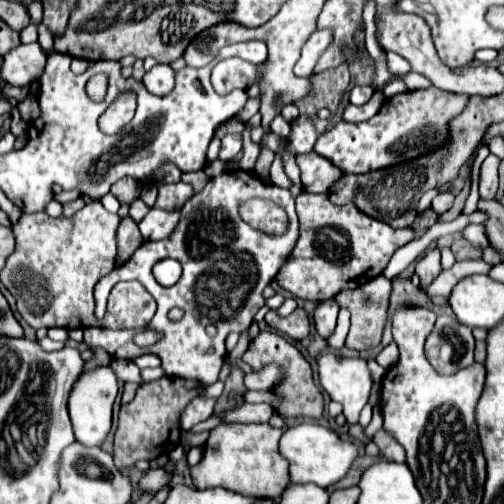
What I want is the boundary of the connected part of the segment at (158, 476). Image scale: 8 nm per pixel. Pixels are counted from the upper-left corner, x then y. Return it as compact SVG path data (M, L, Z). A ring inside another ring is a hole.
M149 469L145 477L139 481L143 491L159 491L171 481L171 475L165 469Z

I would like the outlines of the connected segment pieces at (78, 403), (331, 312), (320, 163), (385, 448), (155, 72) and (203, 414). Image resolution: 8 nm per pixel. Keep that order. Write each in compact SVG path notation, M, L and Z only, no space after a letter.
M97 367L89 373L83 373L69 397L69 415L75 431L75 439L87 447L101 447L107 439L107 433L111 431L113 405L117 397L117 373L111 367Z
M333 299L319 303L319 307L315 309L315 317L313 317L315 329L321 337L327 339L333 333L335 323L337 323L337 311L339 311L339 307L333 303Z
M319 153L299 155L297 165L301 169L301 181L307 193L327 193L329 187L343 175L331 161L327 161Z
M379 429L379 431L375 433L373 441L377 443L379 451L381 451L385 457L389 457L389 459L393 459L393 461L397 461L397 463L403 463L403 461L405 461L405 449L403 449L403 447L395 441L395 437L391 437L391 433L387 433L385 429Z
M155 65L143 75L143 85L153 95L167 95L175 87L175 71L169 65Z
M195 397L195 399L191 399L191 403L181 413L181 429L187 431L195 423L201 423L201 421L209 419L213 415L215 403L217 403L217 399L211 399L211 397Z

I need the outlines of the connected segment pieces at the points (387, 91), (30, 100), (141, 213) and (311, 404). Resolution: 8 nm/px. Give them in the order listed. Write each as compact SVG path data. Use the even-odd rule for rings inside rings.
M393 79L391 83L387 83L385 87L383 87L383 95L389 99L389 97L393 97L393 95L399 95L399 93L403 93L407 87L405 87L405 83L401 81L401 79Z
M35 95L27 97L25 101L21 101L17 105L17 109L19 109L19 113L21 113L21 117L25 121L35 121L41 115L41 109L39 109L39 103L37 103L37 97Z
M135 199L135 201L131 203L129 215L131 215L131 217L135 217L135 221L139 223L139 221L141 221L141 217L145 217L145 215L149 213L149 209L151 209L151 207L147 207L147 205L143 203L143 199Z
M261 331L251 343L249 349L243 353L243 361L249 363L253 367L253 371L261 369L267 363L277 363L285 369L285 381L275 387L275 393L279 393L283 397L283 403L279 405L279 413L281 415L289 415L289 417L313 417L319 419L323 413L323 395L319 393L317 385L313 383L313 375L311 375L311 365L307 363L307 359L299 353L299 349L295 345L291 345L289 341L285 341L281 335L273 333L273 331Z

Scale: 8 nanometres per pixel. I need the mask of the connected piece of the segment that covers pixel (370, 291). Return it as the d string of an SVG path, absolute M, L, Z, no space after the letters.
M383 275L375 277L373 281L367 281L365 285L357 289L343 291L335 297L339 307L349 309L351 313L351 329L345 340L345 346L352 350L361 351L374 348L380 343L383 331L387 323L387 305L389 305L389 293L391 293L391 281Z

